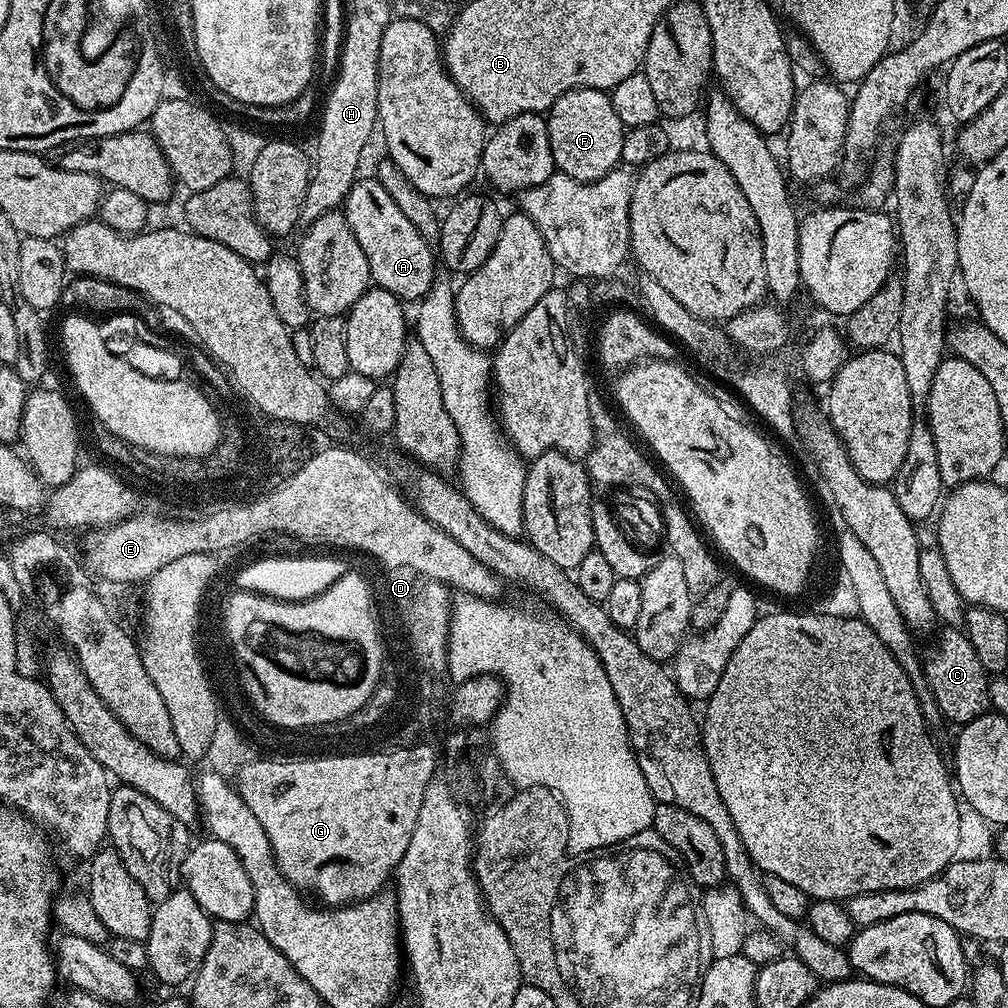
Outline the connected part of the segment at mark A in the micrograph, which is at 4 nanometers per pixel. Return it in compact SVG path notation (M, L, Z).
M375 178L357 179L348 191L342 211L346 222L350 222L350 230L354 230L354 238L358 238L358 246L362 246L362 254L366 254L366 262L370 262L370 274L375 287L390 290L390 294L402 302L420 300L431 290L436 280L436 264L438 268L434 250L426 238L414 230L414 222L410 222L410 218L398 210L394 198L386 194Z

